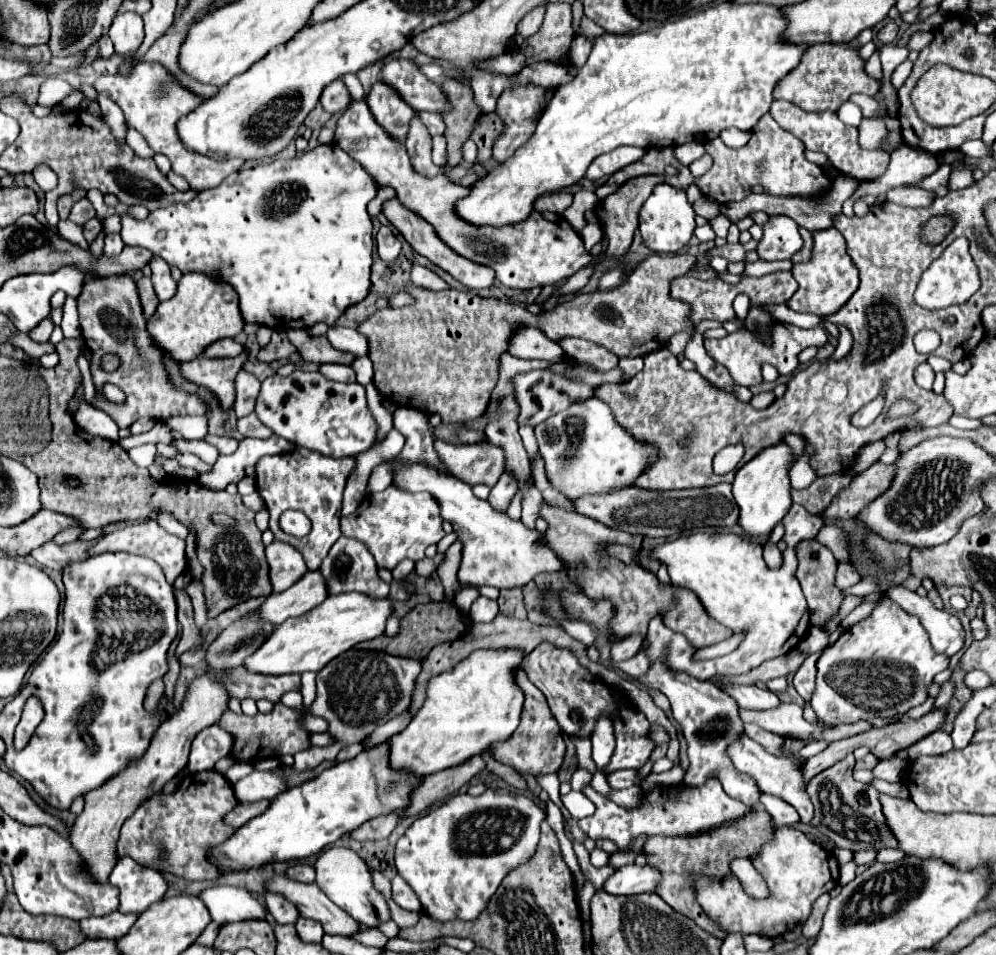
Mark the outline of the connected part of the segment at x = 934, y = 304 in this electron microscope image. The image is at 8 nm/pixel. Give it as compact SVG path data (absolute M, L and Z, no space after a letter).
M956 238L922 274L922 280L914 296L916 296L916 302L924 308L948 308L948 306L966 302L978 290L980 290L978 268L972 262L972 256L968 252L968 242L964 238Z

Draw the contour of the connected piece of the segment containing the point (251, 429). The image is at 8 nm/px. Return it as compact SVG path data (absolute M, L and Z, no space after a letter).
M250 414L246 418L238 420L238 430L242 436L254 436L254 438L270 438L272 430L266 428L256 414Z

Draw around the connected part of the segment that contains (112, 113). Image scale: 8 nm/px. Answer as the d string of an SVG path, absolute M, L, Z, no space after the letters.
M98 94L98 102L100 102L100 110L102 110L104 120L112 126L112 134L116 136L116 140L124 142L124 138L126 138L126 120L122 116L122 110L116 106L116 102L112 102L104 94Z

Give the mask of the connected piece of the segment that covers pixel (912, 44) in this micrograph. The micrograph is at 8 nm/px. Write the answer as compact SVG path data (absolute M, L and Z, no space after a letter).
M916 32L908 41L907 47L910 51L920 52L923 48L929 45L933 40L933 33L931 32Z

